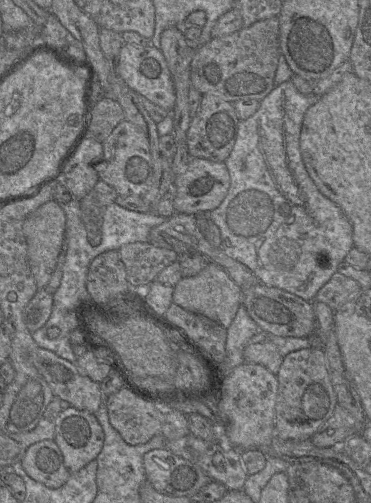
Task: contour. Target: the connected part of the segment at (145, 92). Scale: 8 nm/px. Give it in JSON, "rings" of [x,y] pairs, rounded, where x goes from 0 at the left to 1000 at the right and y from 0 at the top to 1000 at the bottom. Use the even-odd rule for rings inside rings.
{"rings":[[[334,85],[323,97],[313,137],[318,149],[358,181],[453,223],[466,219],[474,201],[469,163],[434,97],[407,87],[369,91]]]}

